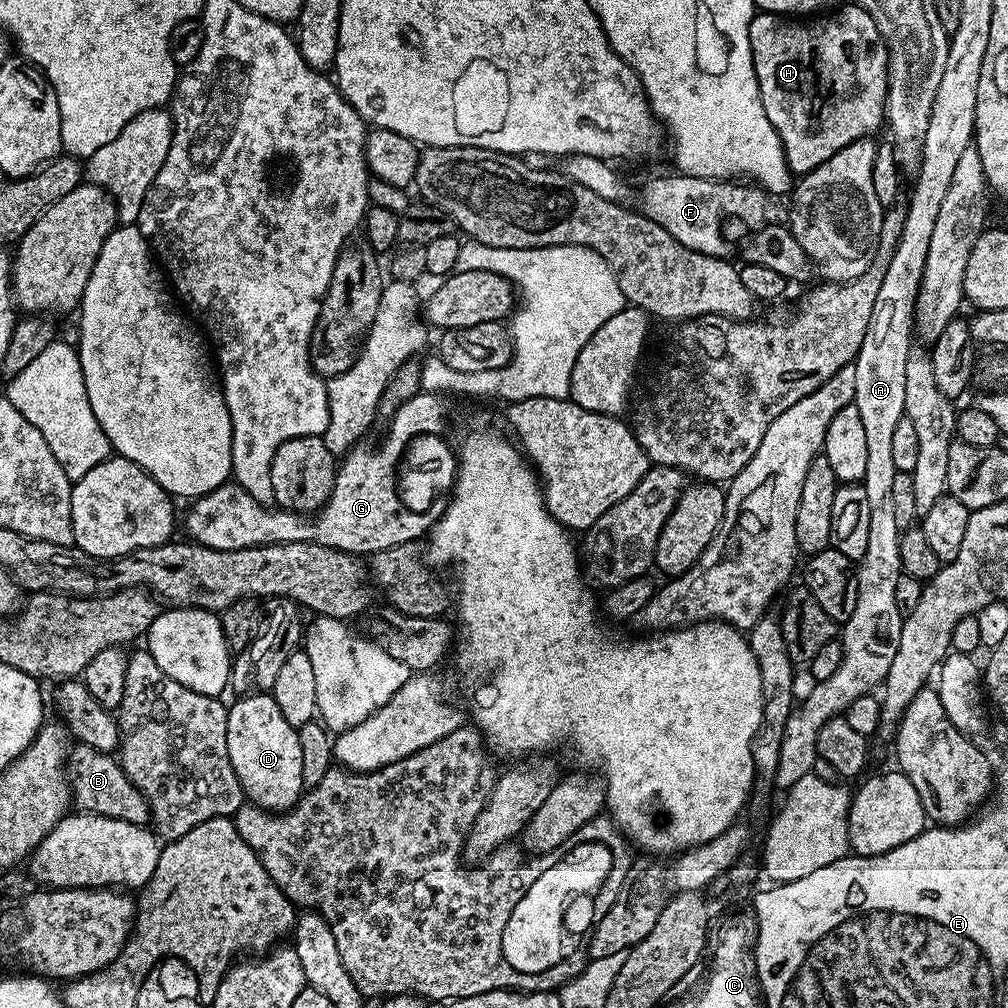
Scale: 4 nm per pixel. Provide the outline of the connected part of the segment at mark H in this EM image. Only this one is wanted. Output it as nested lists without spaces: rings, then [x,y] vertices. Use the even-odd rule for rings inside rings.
[[[852,2],[820,19],[805,22],[757,11],[748,31],[766,118],[778,130],[788,169],[797,177],[822,166],[822,162],[855,140],[871,137],[884,120],[888,93],[880,31],[872,15]]]

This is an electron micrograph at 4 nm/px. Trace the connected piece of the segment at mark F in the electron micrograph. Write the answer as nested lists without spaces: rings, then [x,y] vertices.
[[[660,176],[644,188],[644,215],[655,218],[682,246],[698,250],[707,256],[727,257],[728,240],[724,237],[724,220],[736,219],[748,230],[755,230],[765,223],[764,211],[768,204],[763,188],[748,182],[707,180],[693,176]]]

